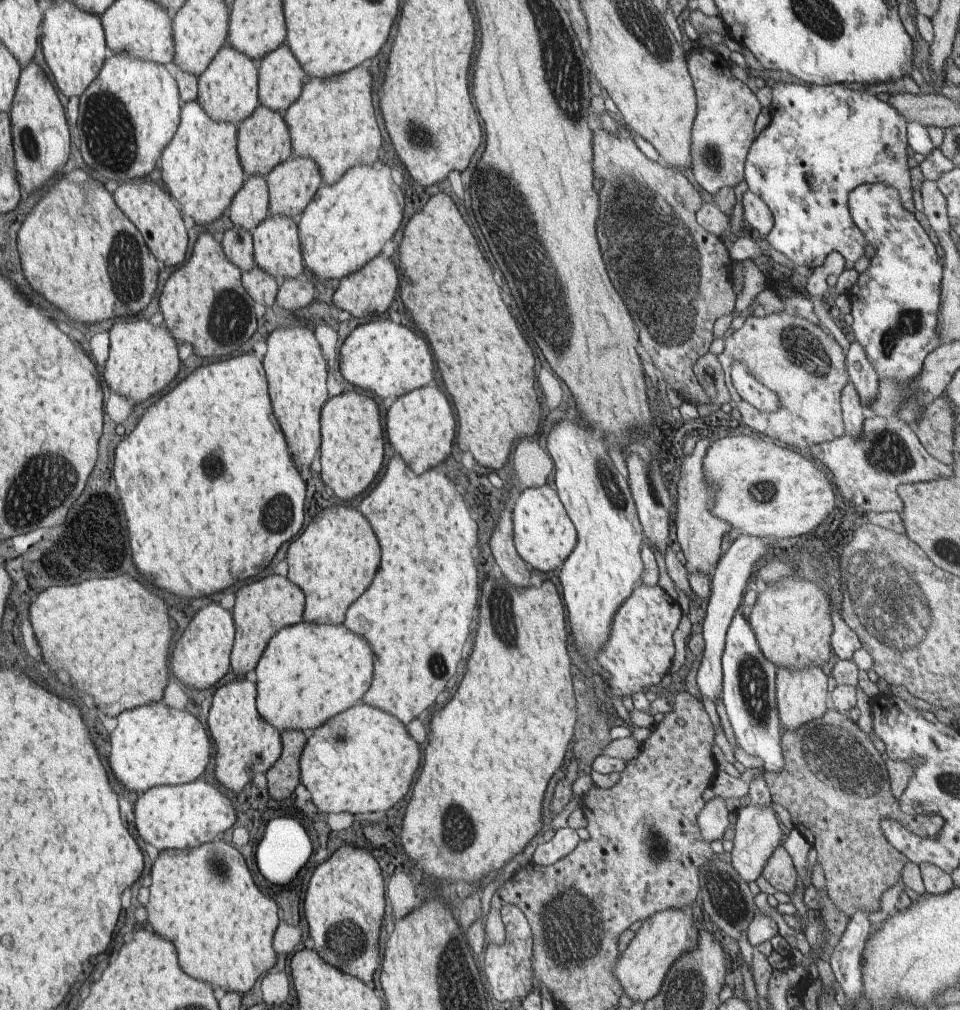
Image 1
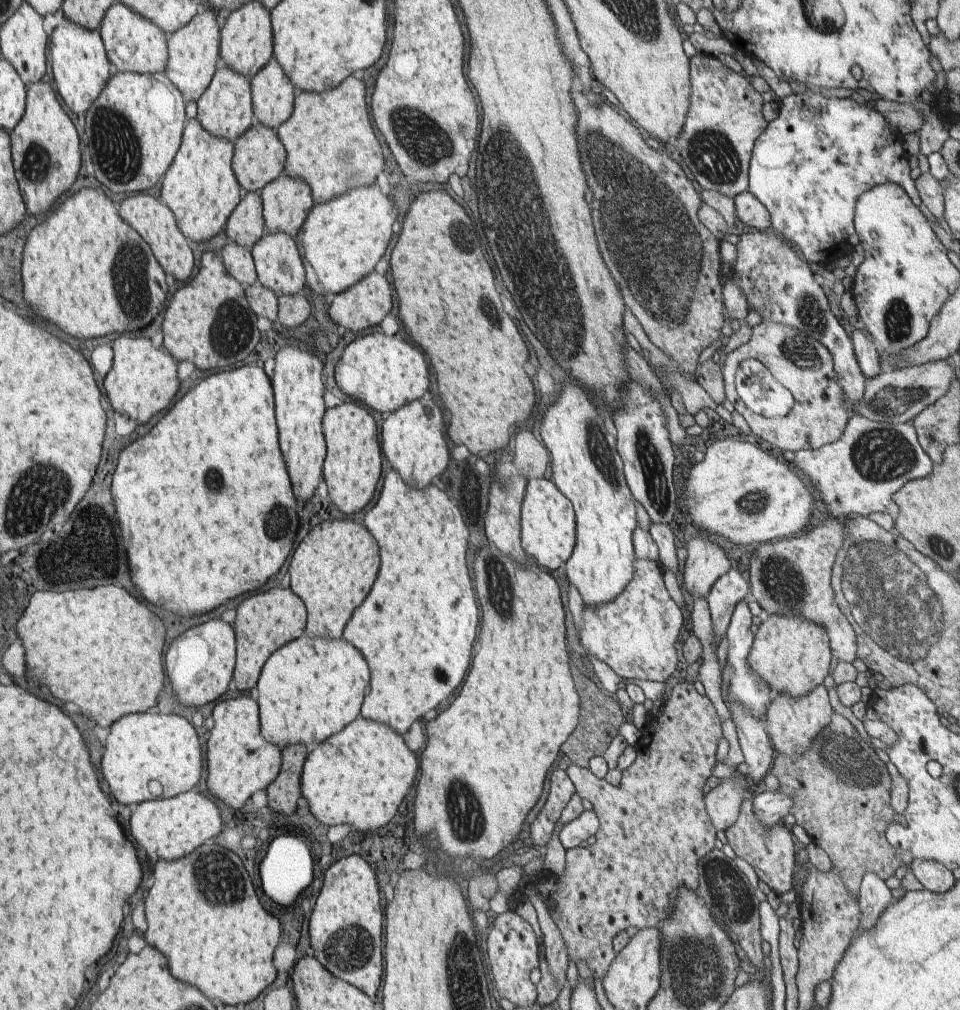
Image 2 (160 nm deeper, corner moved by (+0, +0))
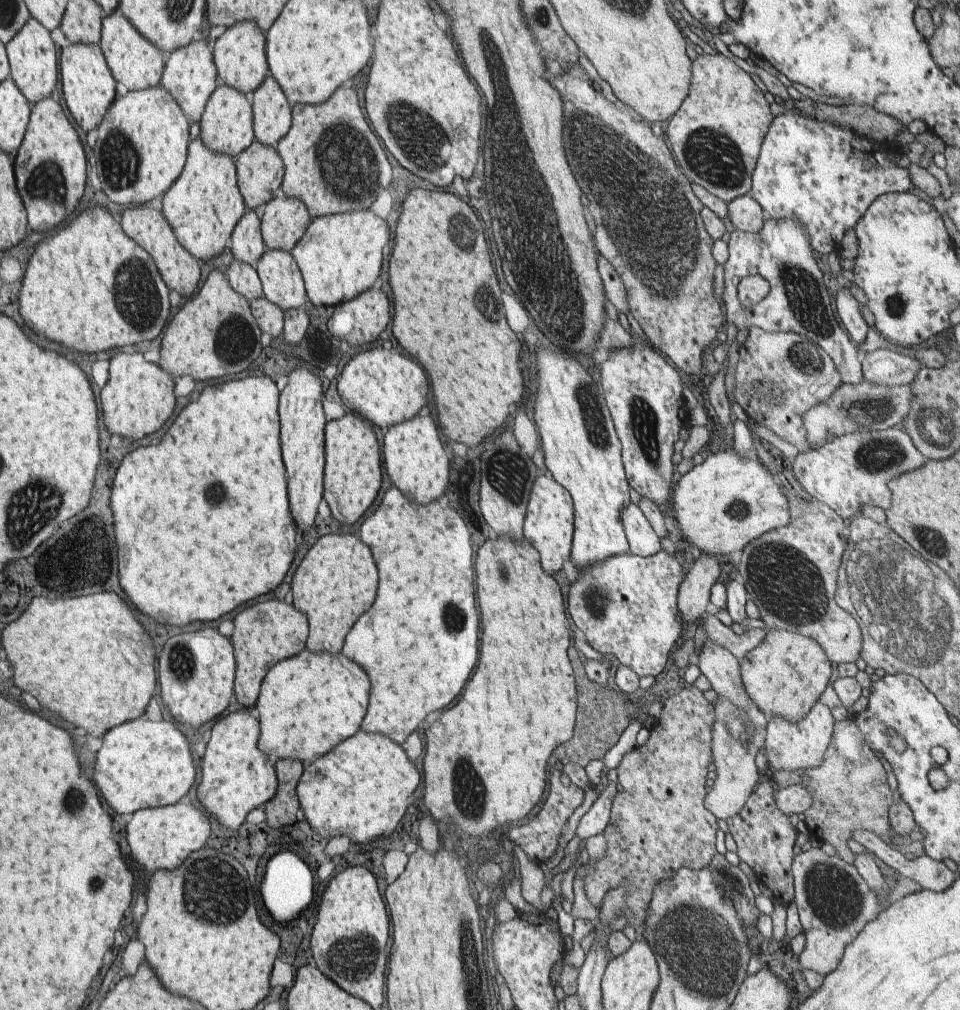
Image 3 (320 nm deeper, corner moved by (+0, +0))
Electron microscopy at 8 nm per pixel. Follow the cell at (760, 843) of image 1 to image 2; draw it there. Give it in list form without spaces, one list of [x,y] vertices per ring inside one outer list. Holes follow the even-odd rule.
[[[765,790],[753,798],[756,816],[768,827],[783,822],[784,816],[791,812],[793,804],[793,798],[782,791]]]

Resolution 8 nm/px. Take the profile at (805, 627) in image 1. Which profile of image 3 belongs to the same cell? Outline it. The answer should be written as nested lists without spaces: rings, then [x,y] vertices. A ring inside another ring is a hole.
[[[773,630],[740,661],[741,679],[747,695],[767,716],[800,723],[818,702],[832,676],[831,660],[811,638],[787,630]]]

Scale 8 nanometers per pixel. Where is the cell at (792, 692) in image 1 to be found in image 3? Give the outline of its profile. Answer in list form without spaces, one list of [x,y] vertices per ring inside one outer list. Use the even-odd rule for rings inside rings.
[[[818,700],[800,723],[790,723],[782,717],[772,717],[766,724],[765,746],[762,750],[772,772],[806,771],[820,766],[833,738],[833,726],[836,720],[832,713]]]

